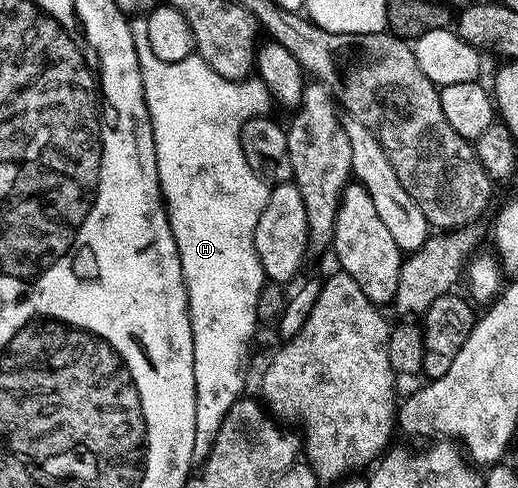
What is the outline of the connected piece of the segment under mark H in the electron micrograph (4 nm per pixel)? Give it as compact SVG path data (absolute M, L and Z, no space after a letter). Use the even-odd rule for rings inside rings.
M136 16L131 19L130 25L140 61L146 108L150 112L154 132L160 192L164 196L170 228L178 244L182 276L188 289L196 393L197 450L192 454L192 461L199 464L206 460L218 436L218 428L222 428L222 420L226 420L226 412L230 412L230 408L245 393L244 361L248 358L248 345L258 329L258 292L262 292L266 281L254 248L254 228L258 228L258 216L262 216L262 208L266 208L270 186L252 171L250 164L246 164L240 133L246 120L265 117L274 103L272 93L258 76L237 80L218 76L203 64L196 64L192 70L191 61L159 62L154 52L150 52L147 23L147 17Z

